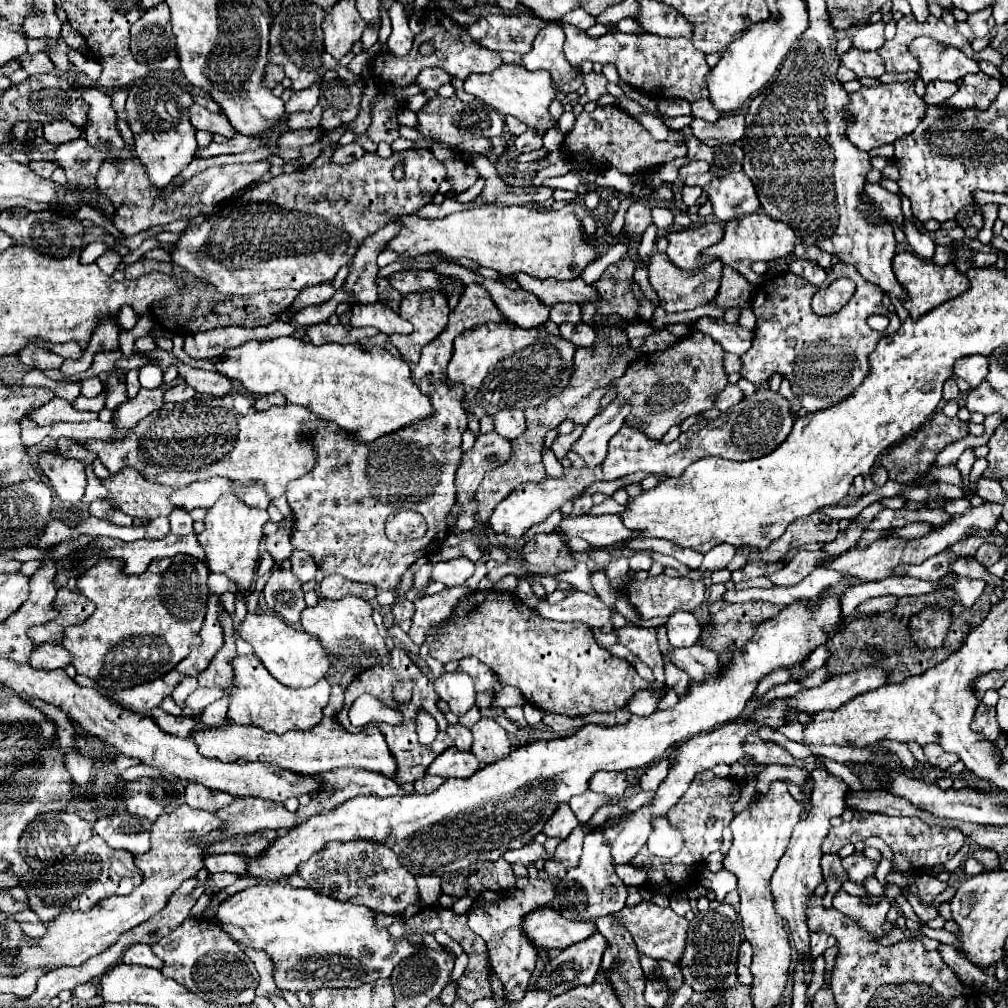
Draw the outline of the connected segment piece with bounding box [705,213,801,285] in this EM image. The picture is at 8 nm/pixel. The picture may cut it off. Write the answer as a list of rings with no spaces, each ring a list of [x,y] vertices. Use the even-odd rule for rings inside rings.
[[[751,213],[751,215],[743,215],[741,219],[733,219],[723,225],[723,231],[725,231],[725,235],[723,235],[721,243],[705,249],[705,255],[715,257],[715,259],[723,261],[725,265],[733,267],[735,271],[743,273],[743,276],[752,285],[757,285],[762,278],[761,275],[752,271],[751,261],[769,261],[769,259],[793,255],[795,245],[801,243],[801,239],[791,231],[791,227],[787,227],[783,221],[771,219],[765,213]]]

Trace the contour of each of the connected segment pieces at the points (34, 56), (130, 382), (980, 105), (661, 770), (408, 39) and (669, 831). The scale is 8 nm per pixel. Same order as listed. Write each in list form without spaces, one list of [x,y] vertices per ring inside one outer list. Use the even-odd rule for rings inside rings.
[[[25,53],[25,55],[19,55],[15,59],[21,69],[25,69],[29,75],[37,75],[37,73],[51,73],[51,59],[47,53]]]
[[[133,369],[133,371],[127,371],[127,393],[129,393],[129,399],[133,399],[141,389],[141,383],[139,383],[139,371]]]
[[[985,73],[977,75],[967,75],[959,87],[959,91],[947,101],[951,107],[977,107],[977,109],[987,109],[989,103],[997,97],[1001,89],[1001,83]],[[973,85],[973,87],[971,87]]]
[[[661,759],[659,763],[647,767],[647,769],[643,771],[643,775],[641,775],[641,789],[643,789],[643,791],[655,791],[655,789],[659,787],[661,779],[665,777],[667,769],[669,769],[669,767],[667,767],[667,759]]]
[[[393,3],[391,9],[389,9],[389,15],[391,15],[391,23],[393,23],[393,31],[391,31],[389,39],[387,39],[389,53],[393,57],[401,59],[411,51],[413,33],[409,31],[407,17],[405,17],[405,7],[401,3]]]
[[[667,817],[653,819],[653,833],[649,835],[647,849],[659,857],[673,857],[681,851],[681,847],[683,847],[681,831],[671,827]]]

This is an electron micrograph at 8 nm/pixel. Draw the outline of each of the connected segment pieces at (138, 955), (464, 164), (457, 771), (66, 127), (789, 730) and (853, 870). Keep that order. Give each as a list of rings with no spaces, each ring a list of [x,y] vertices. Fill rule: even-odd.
[[[131,945],[125,951],[125,955],[123,955],[123,963],[145,965],[145,967],[153,967],[153,969],[161,969],[163,967],[161,959],[157,959],[157,955],[153,955],[149,945]]]
[[[459,153],[457,161],[449,161],[449,163],[445,163],[445,167],[447,167],[447,179],[451,181],[453,191],[457,191],[457,193],[469,189],[479,179],[477,169],[461,153]]]
[[[457,747],[445,749],[427,769],[429,775],[441,775],[441,777],[471,777],[481,767],[479,759],[471,751],[457,751]]]
[[[51,121],[43,125],[43,139],[49,145],[61,145],[83,135],[83,129],[77,129],[71,121]]]
[[[798,721],[784,724],[774,728],[775,731],[785,735],[789,740],[801,743],[803,740],[803,725]]]
[[[855,851],[853,855],[849,855],[849,857],[843,859],[843,867],[845,867],[847,875],[849,875],[849,881],[863,883],[869,875],[873,875],[877,863],[871,861],[871,859],[867,859],[863,851]]]

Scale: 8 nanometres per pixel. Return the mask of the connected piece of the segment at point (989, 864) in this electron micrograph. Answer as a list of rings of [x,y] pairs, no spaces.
[[[977,849],[975,853],[973,853],[973,857],[985,867],[985,869],[999,869],[999,865],[1001,865],[999,861],[999,855],[995,851],[991,851],[991,849]]]

